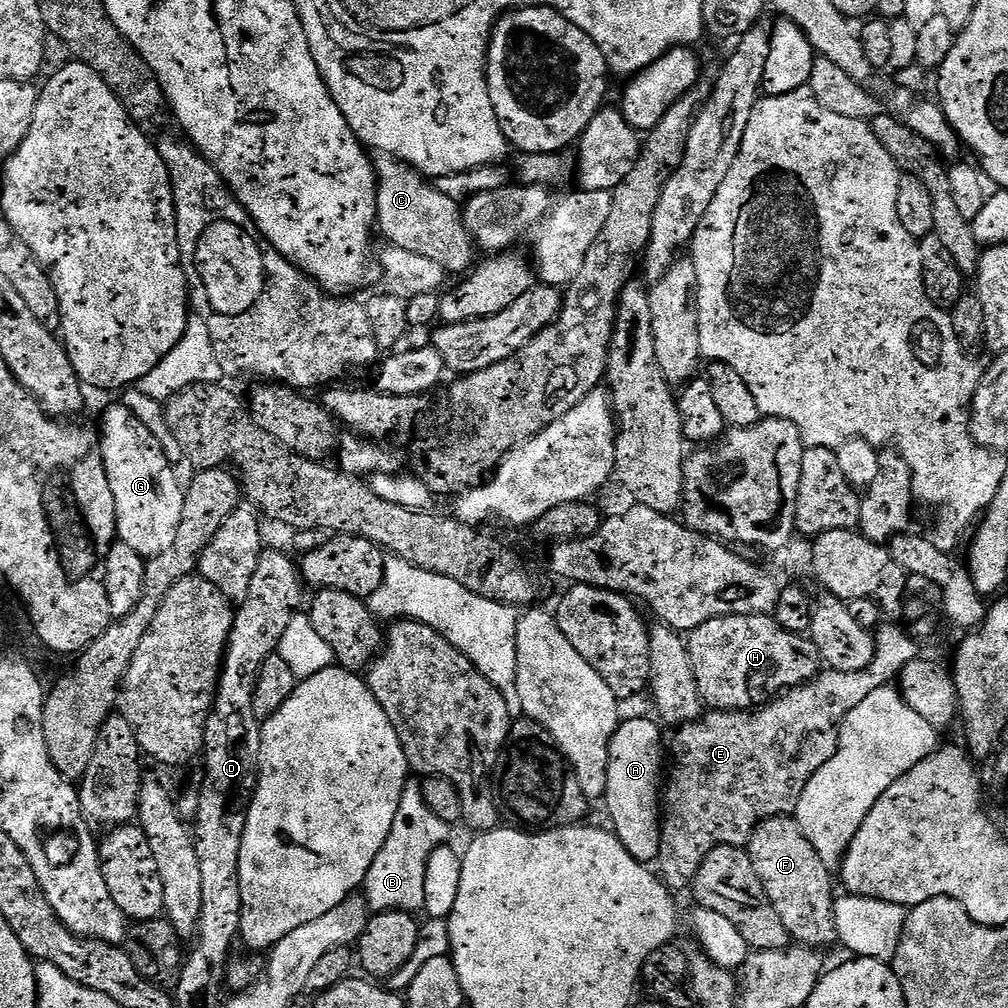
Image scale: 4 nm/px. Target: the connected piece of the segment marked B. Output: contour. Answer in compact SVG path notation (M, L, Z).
M412 778L402 790L402 802L398 802L398 814L394 814L394 826L390 826L390 838L386 838L386 846L378 850L378 858L374 858L374 866L370 866L364 879L362 895L373 913L395 911L419 913L424 906L426 864L430 854L449 839L447 838L450 832L449 825L444 824L442 818L438 818L438 814L430 810L430 806L426 806L420 786L421 781Z

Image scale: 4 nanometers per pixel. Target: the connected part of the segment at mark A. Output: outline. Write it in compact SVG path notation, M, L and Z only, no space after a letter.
M625 719L612 736L608 751L608 785L604 791L603 803L608 803L608 816L612 819L611 831L626 846L626 850L636 860L652 862L660 855L660 821L662 819L662 776L660 767L666 764L666 744L660 741L661 725L655 719Z

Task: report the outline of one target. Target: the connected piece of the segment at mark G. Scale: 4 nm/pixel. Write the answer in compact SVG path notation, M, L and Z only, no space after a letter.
M116 402L105 410L98 431L106 478L110 478L110 490L114 494L118 539L145 558L170 550L176 531L184 520L185 489L182 484L180 488L177 469L168 463L158 438L146 430L144 423L123 402Z

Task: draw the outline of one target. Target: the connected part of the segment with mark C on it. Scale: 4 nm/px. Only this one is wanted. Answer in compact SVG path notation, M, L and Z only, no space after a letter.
M379 153L374 163L378 181L376 220L379 235L381 232L393 248L422 254L422 258L434 258L434 262L443 266L445 273L467 273L477 259L478 248L464 224L461 205L440 193L431 179L390 154Z

